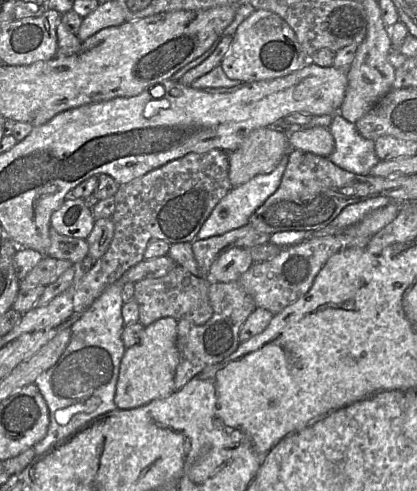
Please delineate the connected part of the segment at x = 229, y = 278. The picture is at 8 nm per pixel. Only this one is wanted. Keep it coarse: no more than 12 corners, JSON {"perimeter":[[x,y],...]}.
{"perimeter":[[249,249],[215,259],[207,279],[237,282],[253,264]]}

